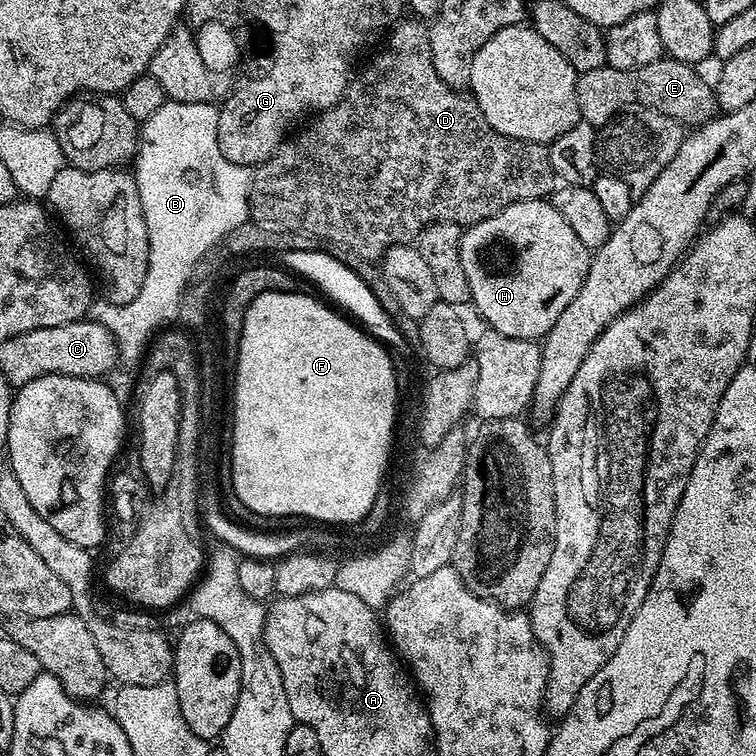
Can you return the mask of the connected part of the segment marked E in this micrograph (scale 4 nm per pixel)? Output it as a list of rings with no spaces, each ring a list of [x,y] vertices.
[[[661,58],[650,62],[650,66],[638,66],[634,70],[618,70],[605,66],[598,70],[581,72],[576,78],[580,119],[593,124],[599,130],[615,120],[629,106],[639,106],[644,110],[666,114],[685,126],[704,124],[717,115],[718,105],[713,85],[709,81],[707,84],[696,72],[699,71],[693,65],[671,58]]]

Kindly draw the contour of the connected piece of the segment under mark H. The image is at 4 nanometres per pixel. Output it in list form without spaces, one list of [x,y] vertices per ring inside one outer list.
[[[547,199],[514,202],[510,206],[506,206],[506,210],[502,210],[482,222],[467,225],[463,229],[460,238],[460,261],[462,262],[462,270],[466,274],[466,282],[470,282],[471,307],[474,306],[480,311],[481,318],[488,323],[487,327],[491,331],[501,332],[510,338],[539,341],[547,336],[548,331],[558,322],[558,317],[562,315],[562,310],[566,310],[566,306],[570,306],[570,302],[574,302],[574,294],[578,294],[578,290],[582,290],[582,282],[586,282],[589,259],[590,250],[586,246],[582,246],[582,241],[579,240],[578,234],[574,234],[574,230],[570,230],[566,218],[562,218],[562,214],[558,214],[558,210],[554,210],[554,206]]]

